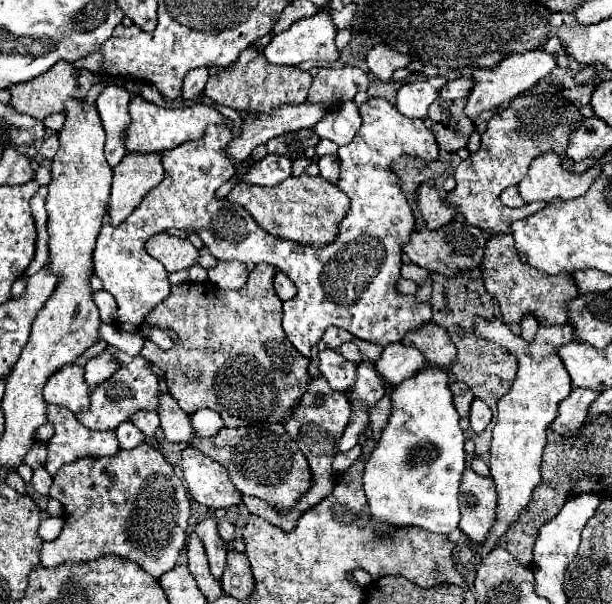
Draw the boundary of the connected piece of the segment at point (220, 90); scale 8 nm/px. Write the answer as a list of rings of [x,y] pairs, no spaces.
[[[246,48],[244,52],[240,52],[236,64],[208,78],[204,94],[208,94],[208,98],[212,98],[216,104],[230,106],[234,110],[272,112],[284,104],[302,104],[308,96],[310,82],[312,76],[308,72],[300,72],[292,66],[274,66],[262,56],[262,52]]]

